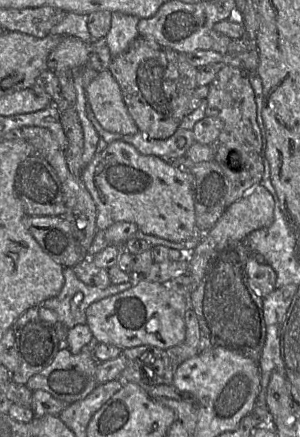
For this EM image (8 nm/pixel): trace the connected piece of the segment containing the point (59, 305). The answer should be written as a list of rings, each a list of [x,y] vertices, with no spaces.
[[[64,268],[64,285],[60,293],[42,303],[46,308],[56,312],[58,321],[68,330],[76,325],[86,324],[86,309],[101,299],[121,293],[135,286],[142,278],[130,273],[130,280],[122,284],[111,284],[99,289],[82,282],[74,273],[73,268]]]

